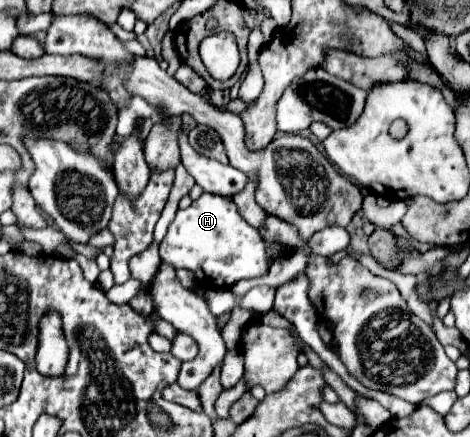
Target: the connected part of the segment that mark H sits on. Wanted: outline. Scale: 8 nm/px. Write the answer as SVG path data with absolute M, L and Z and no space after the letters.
M204 192L198 200L192 202L190 208L178 210L174 222L168 226L168 234L160 242L160 258L170 262L176 268L192 270L196 276L196 282L202 288L232 288L242 278L256 278L264 276L268 272L268 256L266 256L266 244L260 238L258 230L250 226L240 214L232 200L216 194Z

